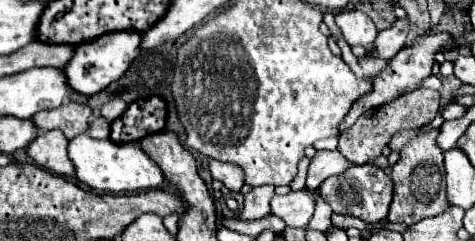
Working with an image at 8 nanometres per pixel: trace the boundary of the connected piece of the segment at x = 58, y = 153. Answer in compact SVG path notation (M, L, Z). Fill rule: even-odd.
M54 129L54 131L40 133L28 145L26 155L42 169L48 169L56 175L72 177L74 167L72 167L72 161L68 159L66 147L68 147L68 139L64 137L64 133L60 129Z

